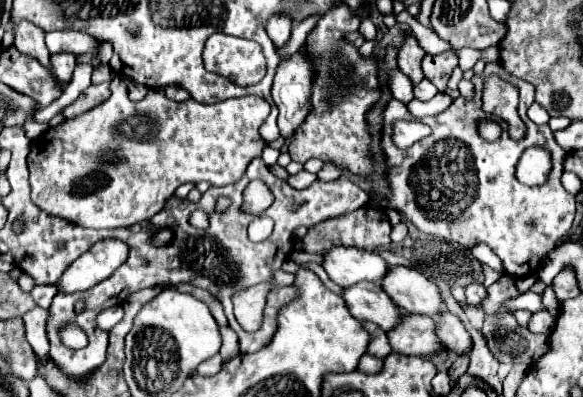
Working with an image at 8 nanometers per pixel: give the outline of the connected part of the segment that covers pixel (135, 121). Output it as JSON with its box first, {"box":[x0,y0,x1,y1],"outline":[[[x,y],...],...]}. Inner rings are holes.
{"box":[28,75,270,229],"outline":[[[116,75],[112,79],[112,95],[108,99],[108,121],[74,121],[68,119],[64,123],[60,123],[58,127],[50,129],[48,133],[44,133],[32,147],[32,153],[28,155],[28,169],[30,169],[30,185],[32,185],[32,201],[34,205],[38,205],[42,211],[46,211],[48,215],[56,215],[62,217],[70,223],[88,227],[88,229],[120,229],[120,227],[132,227],[136,223],[148,221],[150,217],[154,217],[164,203],[174,195],[174,191],[182,185],[182,183],[200,183],[200,181],[208,181],[210,185],[228,185],[228,183],[236,183],[242,175],[244,169],[248,167],[248,163],[258,157],[262,153],[262,149],[266,147],[266,141],[262,141],[258,129],[260,125],[266,121],[266,117],[270,115],[270,105],[258,97],[258,95],[246,95],[246,97],[238,97],[238,99],[226,99],[222,103],[216,105],[202,105],[196,101],[186,101],[186,103],[176,103],[170,101],[162,89],[150,89],[146,99],[134,103],[128,99],[128,83],[124,75]]]}

